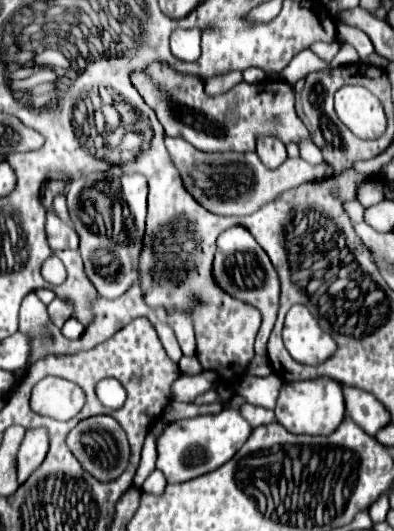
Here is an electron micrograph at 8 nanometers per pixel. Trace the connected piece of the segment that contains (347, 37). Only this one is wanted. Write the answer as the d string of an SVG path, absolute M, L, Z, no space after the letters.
M337 22L336 24L337 36L342 38L342 42L352 44L356 48L356 52L360 54L360 58L366 58L370 52L374 52L374 46L372 46L370 38L362 30L341 22Z

